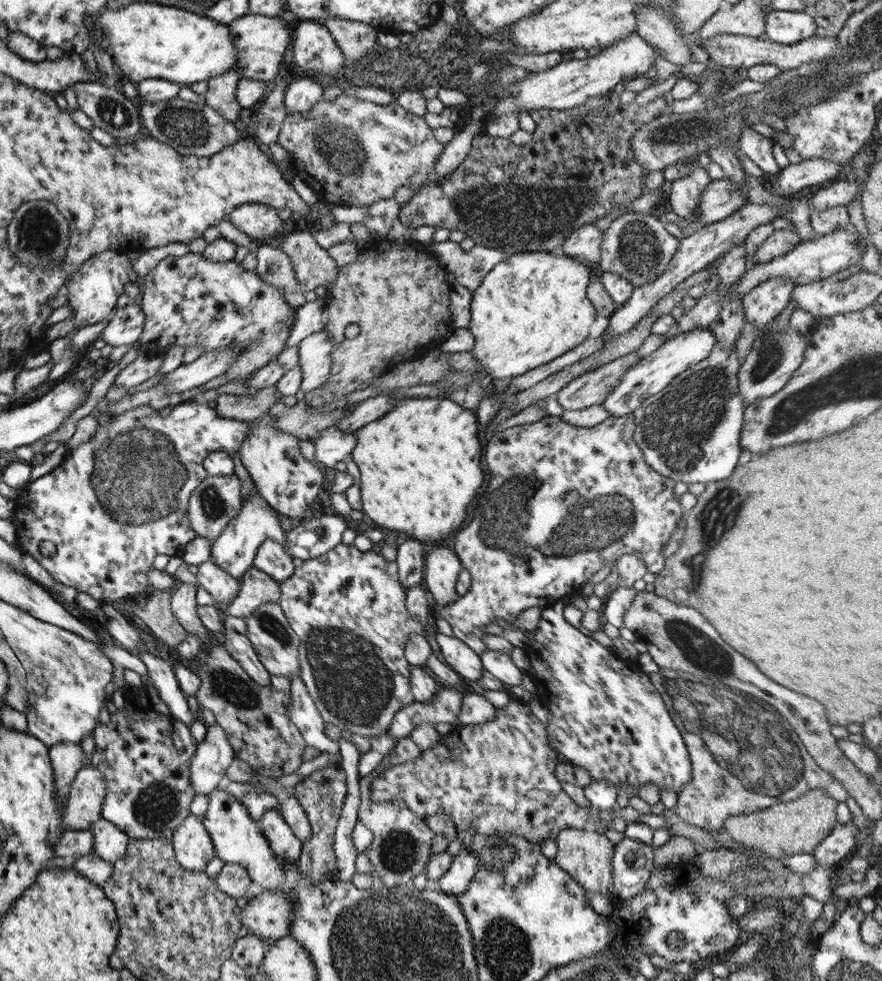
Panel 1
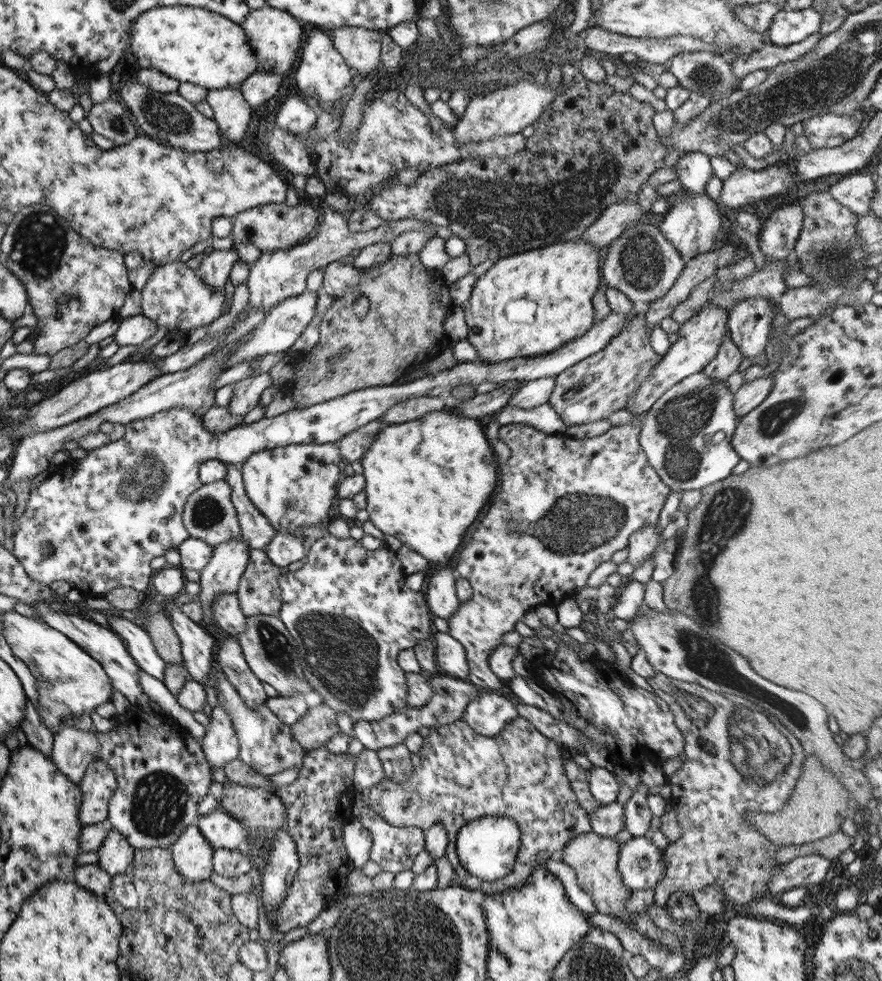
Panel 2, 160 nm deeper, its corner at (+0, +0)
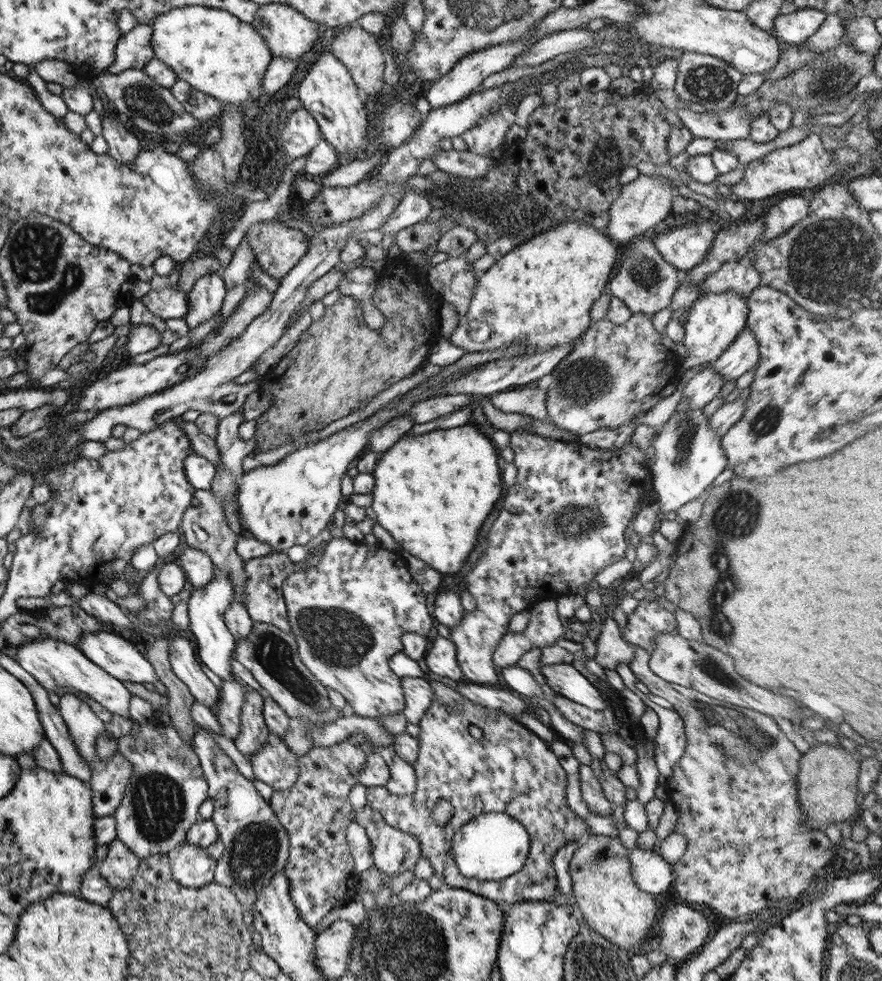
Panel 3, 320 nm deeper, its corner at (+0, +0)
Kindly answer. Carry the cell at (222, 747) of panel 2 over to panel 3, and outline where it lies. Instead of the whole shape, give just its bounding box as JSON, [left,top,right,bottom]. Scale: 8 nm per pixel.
[213,681,246,741]

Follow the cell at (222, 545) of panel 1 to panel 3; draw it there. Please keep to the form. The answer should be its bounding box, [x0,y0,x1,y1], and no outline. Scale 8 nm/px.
[186,571,236,681]

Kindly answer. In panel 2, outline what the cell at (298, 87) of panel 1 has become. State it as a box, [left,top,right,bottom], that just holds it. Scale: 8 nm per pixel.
[274,93,315,135]

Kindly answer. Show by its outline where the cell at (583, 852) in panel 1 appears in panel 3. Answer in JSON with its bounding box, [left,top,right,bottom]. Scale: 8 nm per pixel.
[567,835,661,952]

